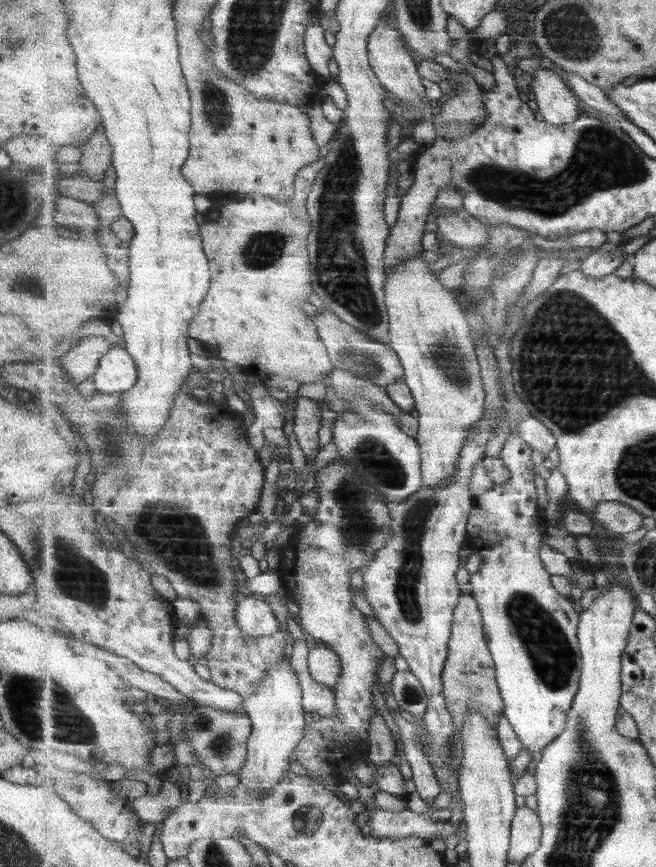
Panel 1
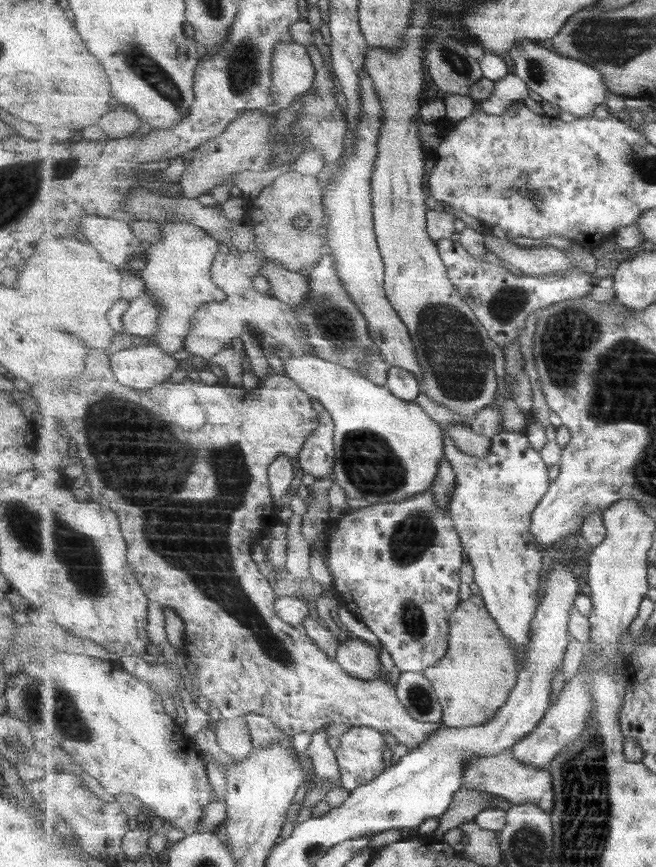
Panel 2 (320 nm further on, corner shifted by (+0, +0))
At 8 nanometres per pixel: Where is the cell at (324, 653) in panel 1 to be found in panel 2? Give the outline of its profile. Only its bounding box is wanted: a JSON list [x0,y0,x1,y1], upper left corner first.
[335,637,383,680]

